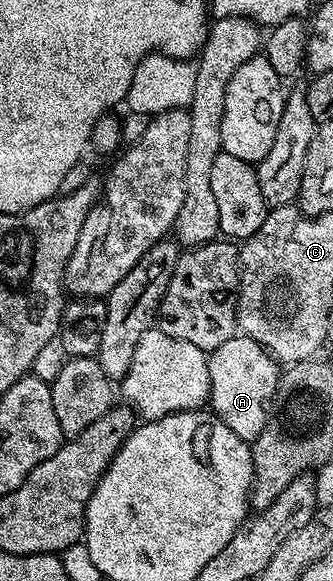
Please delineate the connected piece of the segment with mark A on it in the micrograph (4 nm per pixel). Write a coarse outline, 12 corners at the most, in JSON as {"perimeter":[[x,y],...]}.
{"perimeter":[[245,335],[209,350],[209,408],[240,439],[264,431],[279,362]]}

